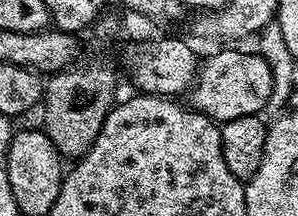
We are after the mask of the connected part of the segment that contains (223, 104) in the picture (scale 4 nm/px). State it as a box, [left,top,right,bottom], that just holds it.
[189,50,272,122]

